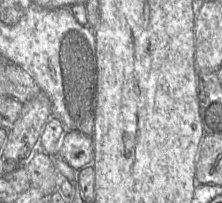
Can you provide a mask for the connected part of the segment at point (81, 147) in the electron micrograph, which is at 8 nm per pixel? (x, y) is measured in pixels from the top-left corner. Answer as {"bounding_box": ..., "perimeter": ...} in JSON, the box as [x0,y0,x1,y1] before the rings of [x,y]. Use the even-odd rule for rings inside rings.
{"bounding_box":[58,130,94,171],"perimeter":[[[66,130],[59,145],[58,155],[76,171],[92,165],[94,158],[92,136],[78,130]]]}

